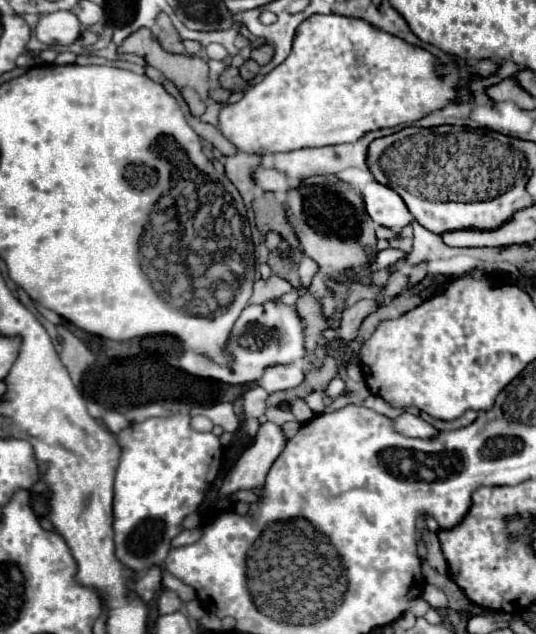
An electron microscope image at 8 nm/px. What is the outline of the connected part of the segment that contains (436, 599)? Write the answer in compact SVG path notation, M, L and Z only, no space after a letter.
M426 585L424 591L422 591L422 597L430 603L430 607L434 609L440 609L440 607L448 607L448 601L446 601L446 595L442 589L434 587L434 585Z

